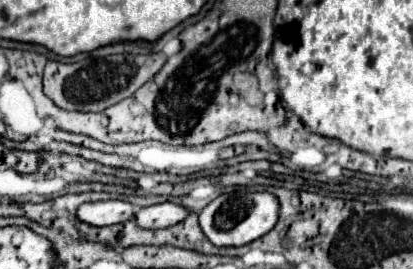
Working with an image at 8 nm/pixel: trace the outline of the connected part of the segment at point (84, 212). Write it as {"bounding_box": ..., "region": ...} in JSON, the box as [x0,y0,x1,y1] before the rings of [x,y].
{"bounding_box":[77,201,135,227],"region":[[[95,201],[95,203],[83,203],[77,209],[77,219],[93,227],[123,223],[127,219],[133,219],[133,215],[135,209],[127,201]]]}

